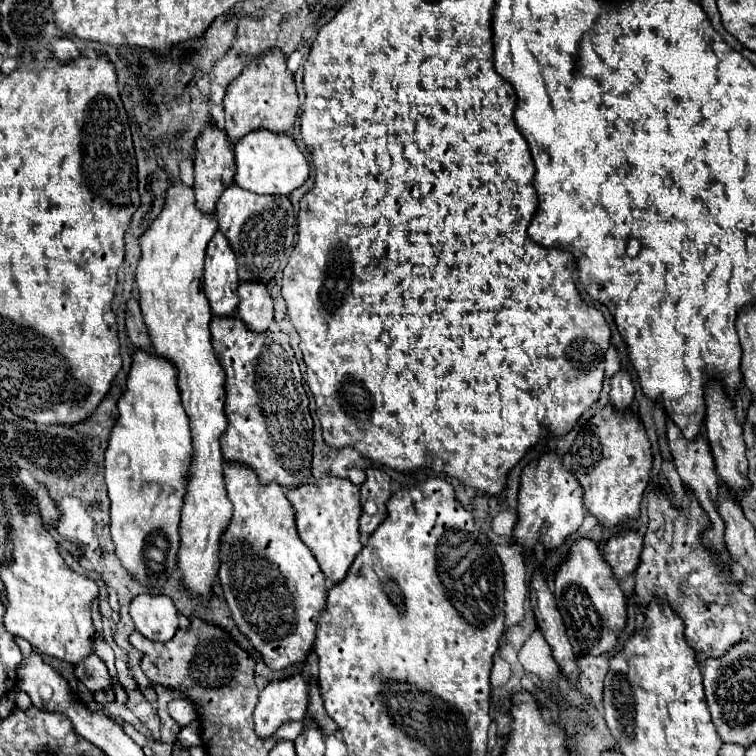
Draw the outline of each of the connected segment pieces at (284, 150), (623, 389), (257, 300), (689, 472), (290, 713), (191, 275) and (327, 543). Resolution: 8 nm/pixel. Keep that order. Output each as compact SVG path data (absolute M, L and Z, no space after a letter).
M254 129L234 145L234 153L236 153L234 181L240 187L254 191L258 195L290 195L310 175L306 155L300 151L296 141L288 133L276 135L268 133L266 129Z
M620 369L618 373L614 373L614 377L610 379L610 403L616 409L628 409L632 405L634 399L634 385L630 379L630 373L626 369Z
M244 281L238 285L239 304L236 313L252 331L266 331L274 319L272 297L260 281Z
M666 419L666 437L668 437L668 443L670 443L670 453L674 457L674 465L678 469L678 475L682 477L684 485L688 485L694 491L696 499L700 501L702 509L708 513L708 517L712 521L712 527L704 535L704 543L720 553L722 549L726 549L726 545L724 545L724 523L722 523L722 519L720 519L720 515L716 511L716 495L720 491L720 479L718 479L716 469L714 469L714 459L712 459L710 445L702 435L698 435L694 441L688 441L682 435L682 431L678 429L678 425L674 421L670 421L670 419Z
M300 673L278 683L268 683L260 695L254 709L256 733L260 737L270 737L274 731L288 721L302 721L308 705L308 685Z
M182 181L168 187L162 213L148 225L140 237L142 257L136 269L136 285L140 293L140 307L148 331L152 335L154 351L170 359L178 369L178 389L192 429L192 469L186 487L182 523L180 523L180 551L178 567L182 583L208 597L218 579L218 539L232 517L232 503L226 497L220 453L220 435L226 429L224 415L224 371L212 347L208 323L212 311L202 291L206 245L216 233L216 215L204 213L196 205L194 189Z
M322 475L316 483L300 485L296 489L288 489L286 497L296 509L296 527L300 539L308 545L316 561L320 563L322 573L338 583L348 573L354 557L360 553L362 543L358 535L358 519L360 519L360 487L350 479Z

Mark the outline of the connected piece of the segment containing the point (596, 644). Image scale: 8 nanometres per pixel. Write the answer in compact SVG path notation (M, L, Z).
M586 537L572 543L554 577L554 597L576 655L602 655L616 645L616 639L626 625L626 599L620 589L620 581L604 561L598 543Z

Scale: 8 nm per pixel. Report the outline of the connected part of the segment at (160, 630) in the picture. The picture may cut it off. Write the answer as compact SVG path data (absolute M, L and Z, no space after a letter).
M138 595L130 615L136 629L150 641L170 641L178 629L178 611L168 595Z

